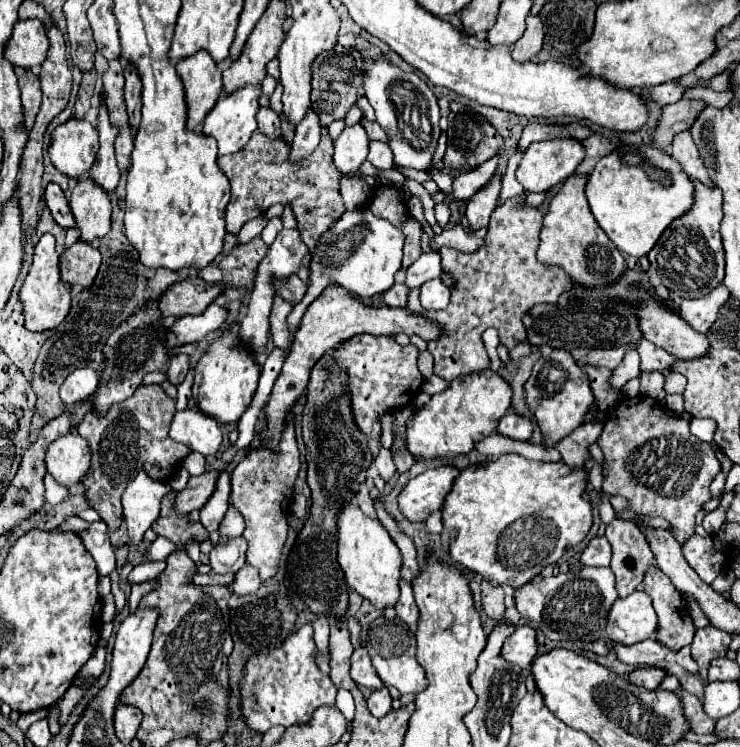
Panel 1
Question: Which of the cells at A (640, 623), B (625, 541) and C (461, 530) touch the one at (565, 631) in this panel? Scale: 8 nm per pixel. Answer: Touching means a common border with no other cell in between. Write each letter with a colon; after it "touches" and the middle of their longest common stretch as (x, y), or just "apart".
A: touches (607, 617)
B: touches (615, 581)
C: touches (524, 582)

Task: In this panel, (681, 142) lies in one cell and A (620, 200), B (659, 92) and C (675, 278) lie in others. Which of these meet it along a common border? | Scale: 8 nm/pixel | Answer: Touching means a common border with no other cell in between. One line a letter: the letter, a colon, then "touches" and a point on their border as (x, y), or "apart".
A: touches (681, 166)
B: apart
C: touches (704, 184)

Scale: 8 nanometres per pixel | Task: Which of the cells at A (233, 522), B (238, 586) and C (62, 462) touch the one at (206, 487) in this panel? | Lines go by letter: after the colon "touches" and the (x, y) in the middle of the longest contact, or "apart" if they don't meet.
A: apart
B: apart
C: apart

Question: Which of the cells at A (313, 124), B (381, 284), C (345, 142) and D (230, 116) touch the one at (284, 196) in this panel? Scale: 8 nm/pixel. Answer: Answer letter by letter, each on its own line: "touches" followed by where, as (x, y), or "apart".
A: touches (307, 155)
B: touches (327, 229)
C: touches (333, 161)
D: touches (242, 148)

